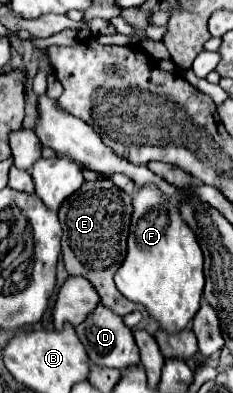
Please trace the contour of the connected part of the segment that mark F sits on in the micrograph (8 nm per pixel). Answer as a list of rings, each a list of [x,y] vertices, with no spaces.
[[[153,184],[137,188],[133,194],[127,258],[115,274],[115,284],[127,300],[143,304],[167,332],[183,330],[199,310],[205,286],[203,252],[177,206]]]

